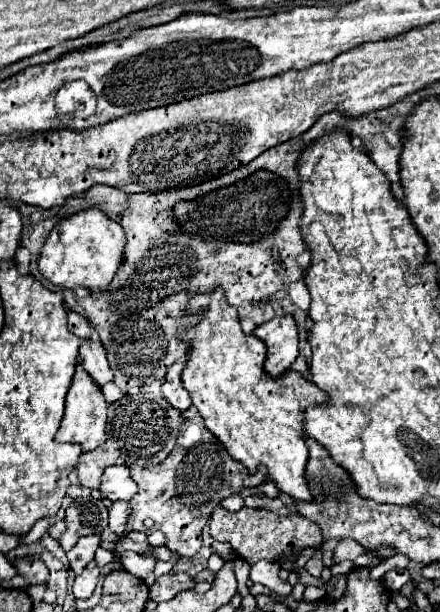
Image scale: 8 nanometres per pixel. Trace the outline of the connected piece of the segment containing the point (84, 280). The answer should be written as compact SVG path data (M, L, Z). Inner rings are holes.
M89 207L71 217L61 219L51 235L47 237L39 253L39 271L41 275L57 287L73 289L77 285L87 287L89 291L103 291L111 283L117 267L123 261L125 233L119 223L111 221L101 209Z

